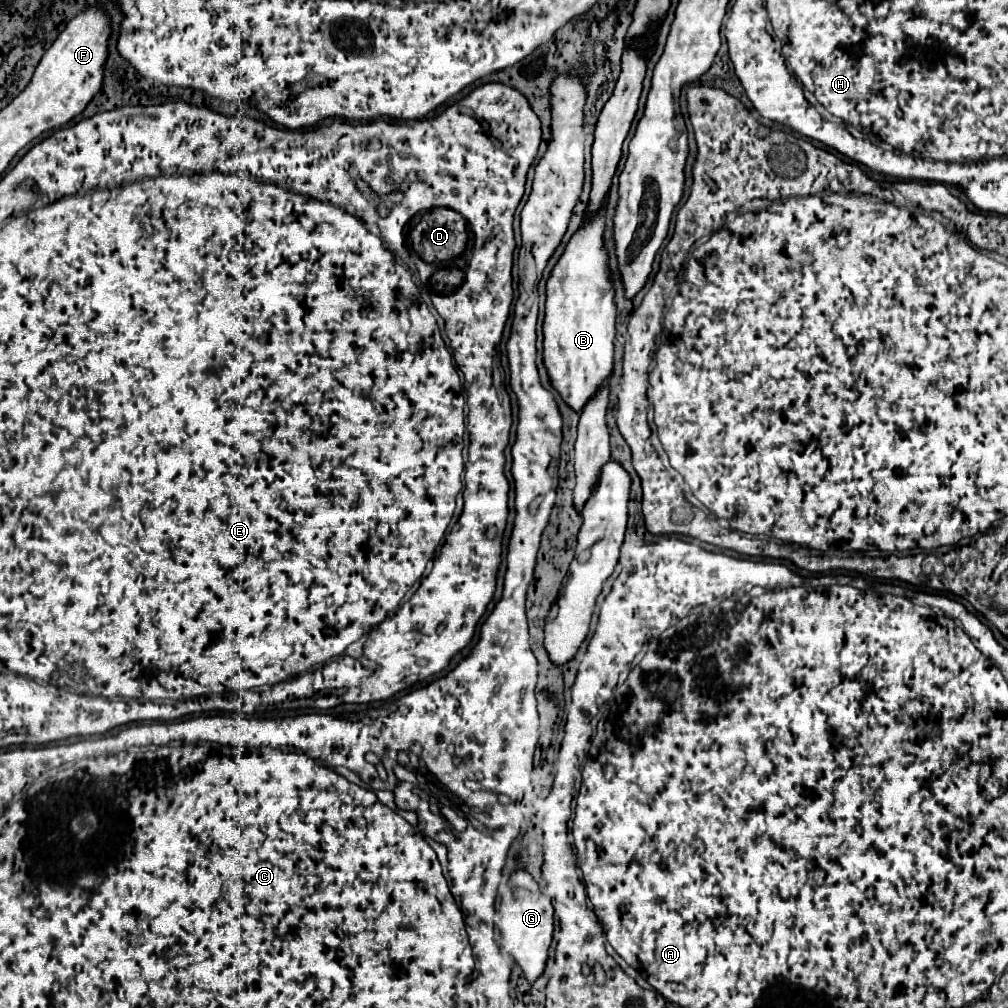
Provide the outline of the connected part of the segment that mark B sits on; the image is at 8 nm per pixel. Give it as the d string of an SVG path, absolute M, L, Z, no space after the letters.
M604 207L586 225L572 235L564 255L546 283L546 317L544 317L544 351L542 361L550 385L560 397L580 413L588 397L596 395L612 373L614 335L616 335L616 305L614 287L608 279L608 255L602 243Z

